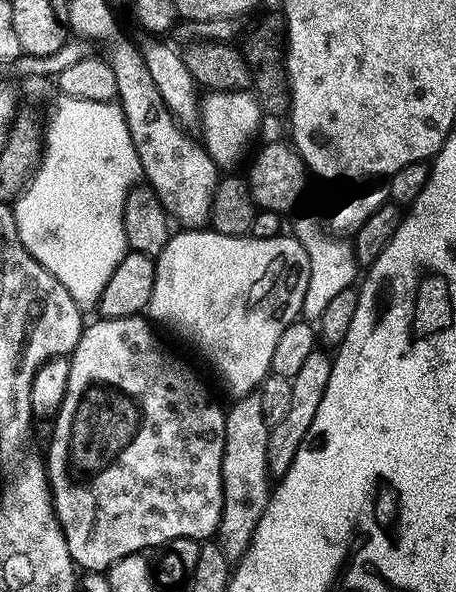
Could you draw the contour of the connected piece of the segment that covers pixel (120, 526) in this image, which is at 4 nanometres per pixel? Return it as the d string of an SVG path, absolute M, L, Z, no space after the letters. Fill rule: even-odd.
M99 317L97 321L91 326L89 323L83 329L82 339L78 341L69 355L68 388L62 405L58 407L58 413L53 419L53 422L55 421L54 435L50 438L50 451L44 454L46 478L50 482L50 493L54 500L54 514L58 517L58 523L66 537L68 552L72 556L75 567L86 572L109 571L110 565L116 560L129 554L150 552L153 546L154 549L160 548L168 540L177 538L213 539L218 532L218 525L222 519L222 505L224 504L222 461L224 460L226 410L223 407L218 407L210 399L205 384L194 375L194 370L188 363L173 358L168 351L158 347L158 338L154 335L155 327L145 317Z

